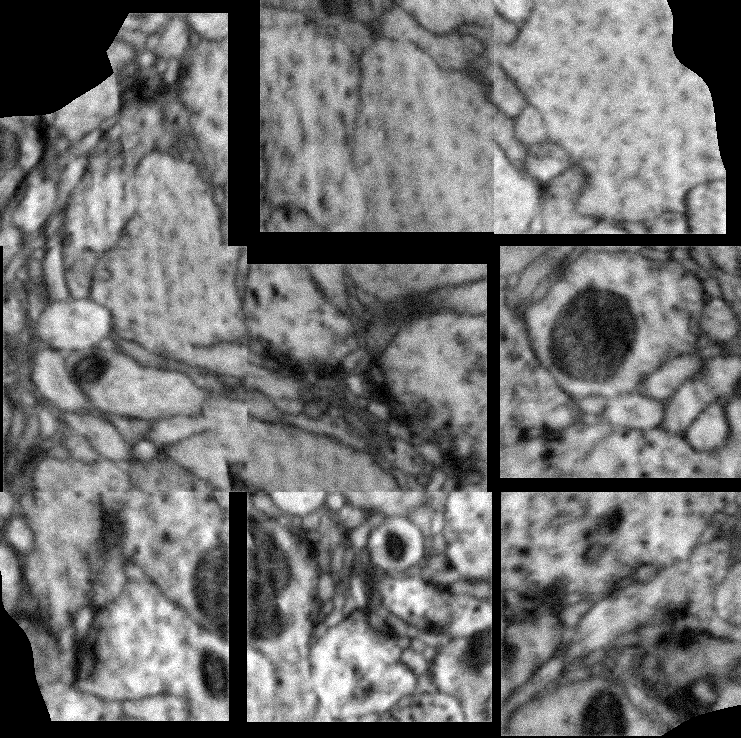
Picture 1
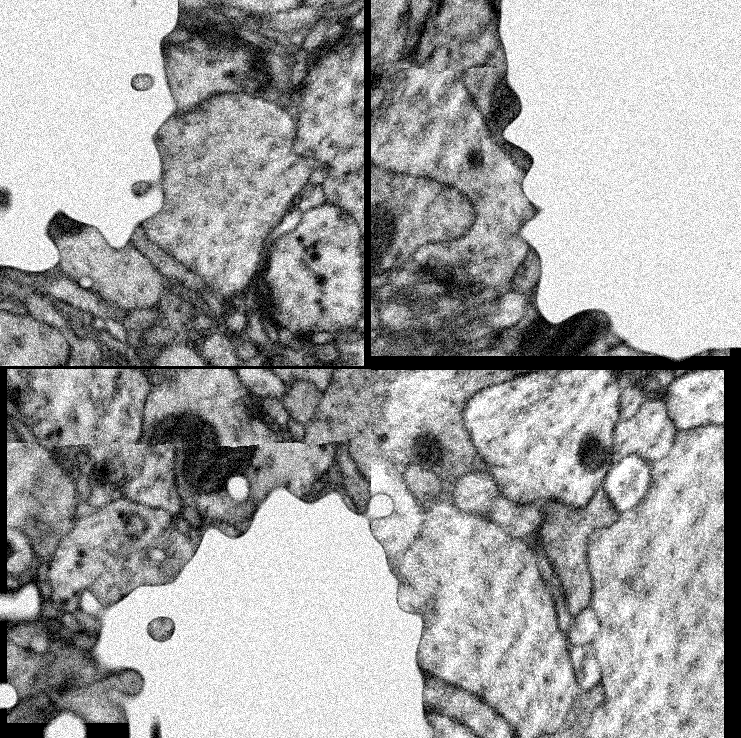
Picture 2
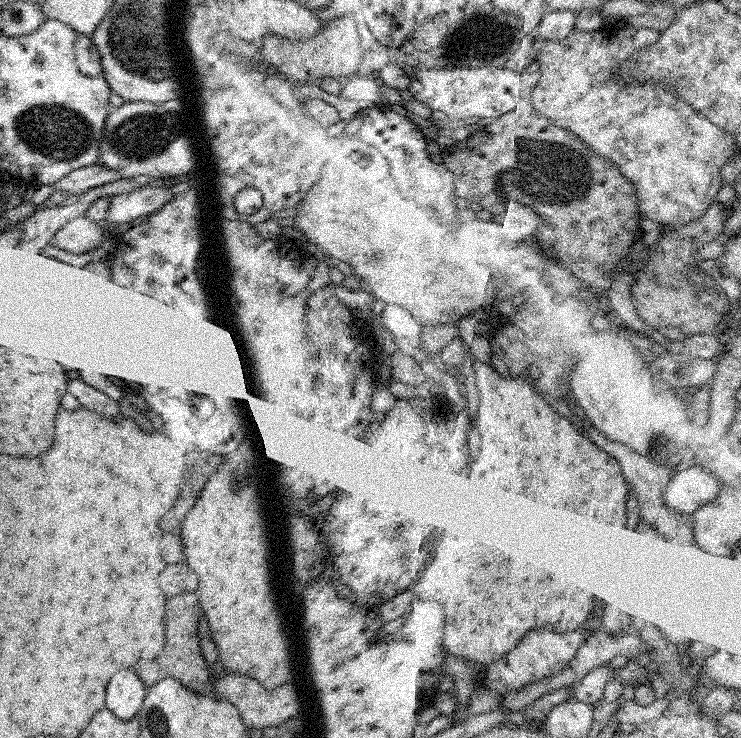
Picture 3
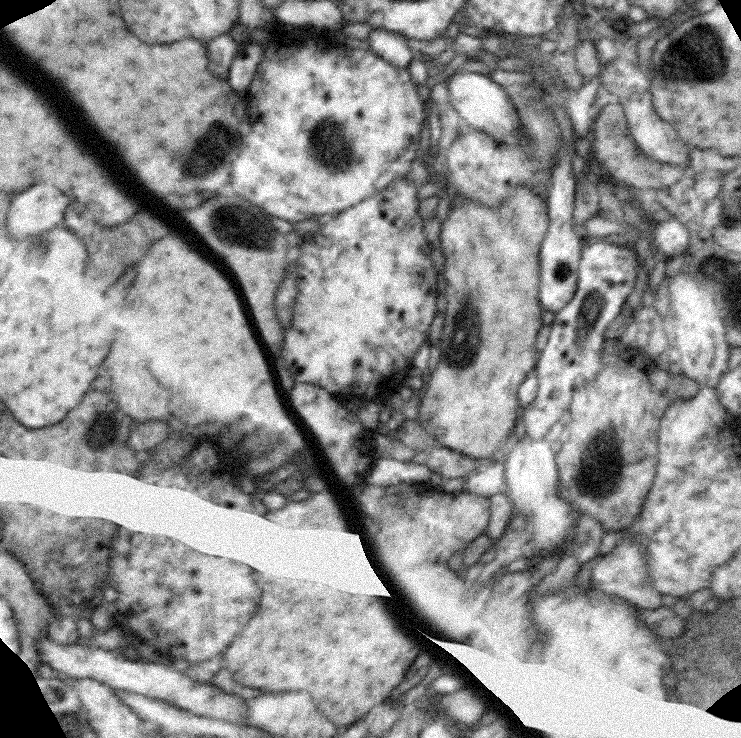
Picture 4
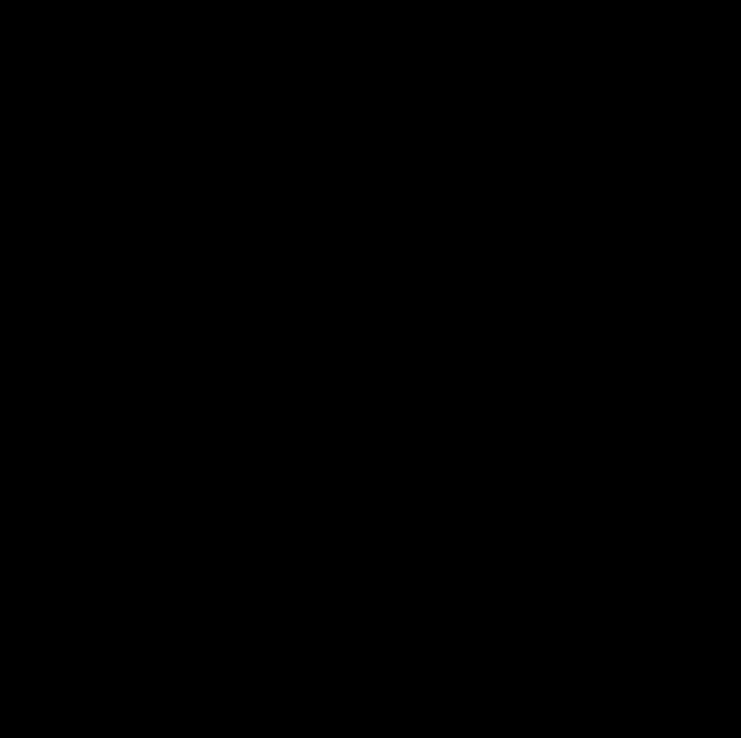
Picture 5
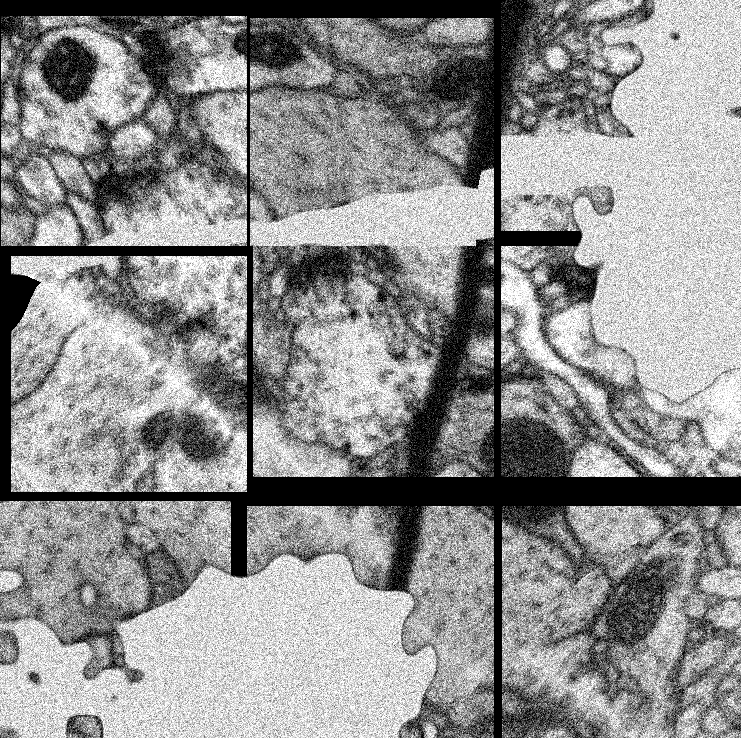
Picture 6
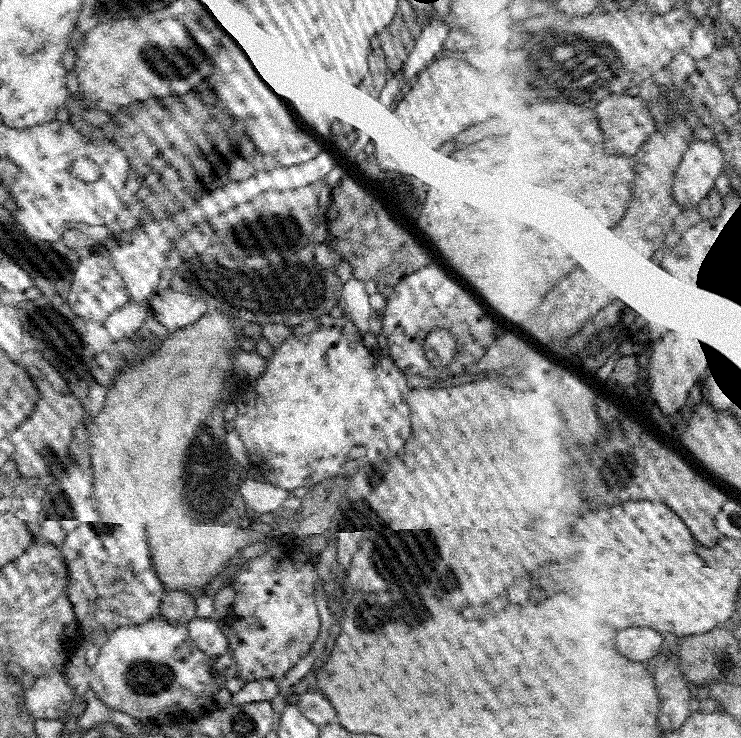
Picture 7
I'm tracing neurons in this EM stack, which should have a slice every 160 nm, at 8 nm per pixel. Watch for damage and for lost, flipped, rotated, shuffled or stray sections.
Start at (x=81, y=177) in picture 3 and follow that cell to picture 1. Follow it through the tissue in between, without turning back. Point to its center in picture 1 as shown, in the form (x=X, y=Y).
(x=532, y=513)

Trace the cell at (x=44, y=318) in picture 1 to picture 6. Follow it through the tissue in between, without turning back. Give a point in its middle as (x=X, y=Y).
(x=730, y=583)

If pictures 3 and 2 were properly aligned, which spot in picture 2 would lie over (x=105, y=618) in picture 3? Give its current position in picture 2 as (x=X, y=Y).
(x=637, y=577)

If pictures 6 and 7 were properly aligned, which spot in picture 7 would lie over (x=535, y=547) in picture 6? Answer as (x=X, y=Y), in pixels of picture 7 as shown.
(x=442, y=202)

